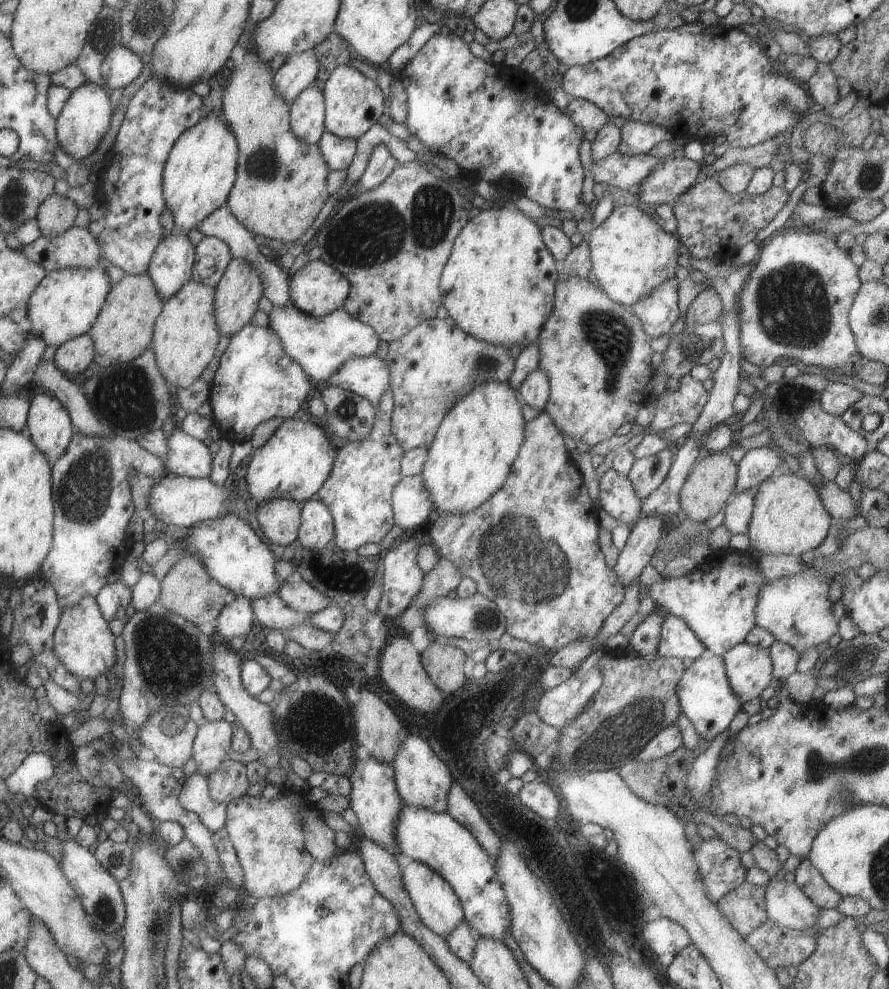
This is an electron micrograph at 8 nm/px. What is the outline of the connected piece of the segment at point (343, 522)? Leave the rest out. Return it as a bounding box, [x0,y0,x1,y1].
[315,388,404,551]

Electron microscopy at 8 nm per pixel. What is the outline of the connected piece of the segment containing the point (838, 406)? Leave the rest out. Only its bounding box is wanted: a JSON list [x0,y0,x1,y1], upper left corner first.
[817,382,865,416]

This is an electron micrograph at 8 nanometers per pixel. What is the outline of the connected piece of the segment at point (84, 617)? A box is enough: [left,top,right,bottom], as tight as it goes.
[53,596,115,682]

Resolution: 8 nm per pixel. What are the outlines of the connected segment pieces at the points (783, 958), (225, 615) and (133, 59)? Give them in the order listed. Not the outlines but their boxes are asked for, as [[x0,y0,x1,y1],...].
[[743,920,817,970],[215,595,255,641],[100,44,143,90]]

